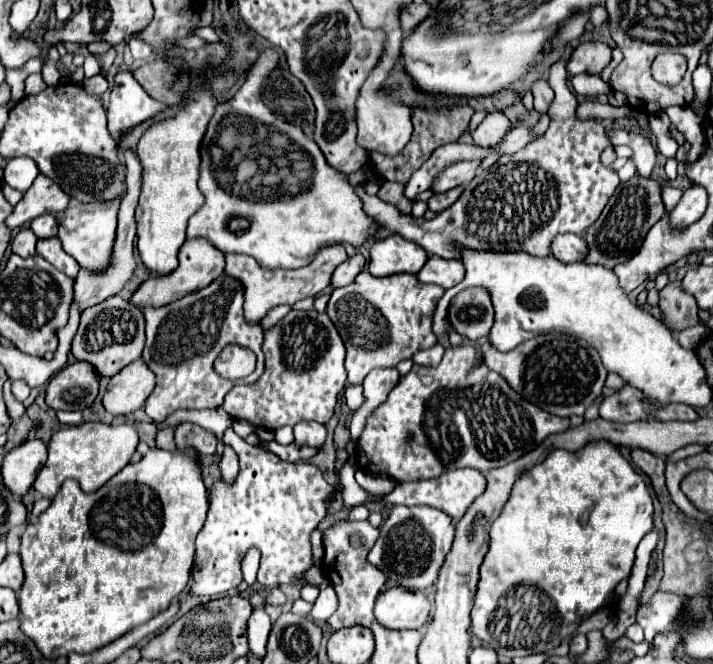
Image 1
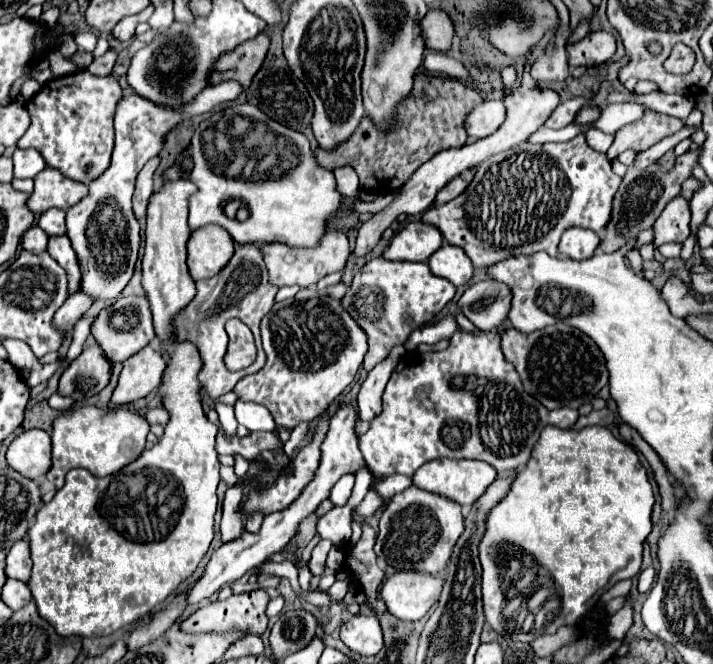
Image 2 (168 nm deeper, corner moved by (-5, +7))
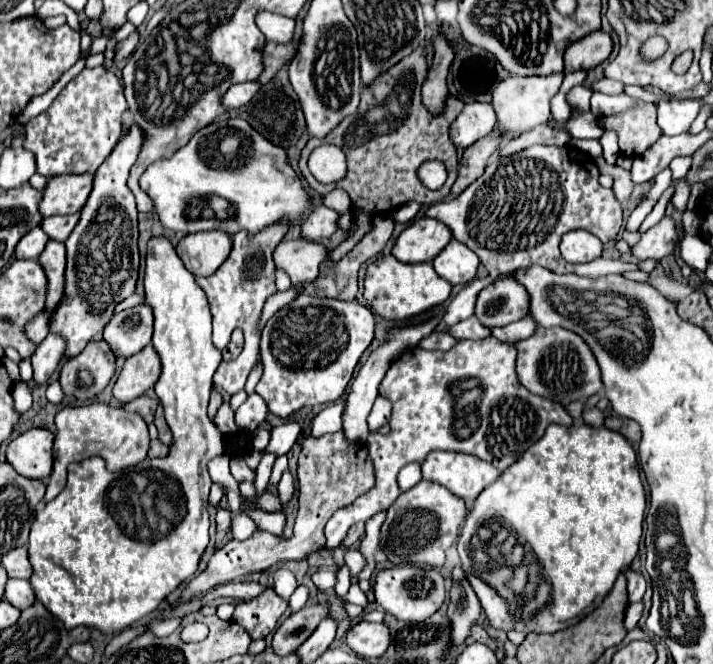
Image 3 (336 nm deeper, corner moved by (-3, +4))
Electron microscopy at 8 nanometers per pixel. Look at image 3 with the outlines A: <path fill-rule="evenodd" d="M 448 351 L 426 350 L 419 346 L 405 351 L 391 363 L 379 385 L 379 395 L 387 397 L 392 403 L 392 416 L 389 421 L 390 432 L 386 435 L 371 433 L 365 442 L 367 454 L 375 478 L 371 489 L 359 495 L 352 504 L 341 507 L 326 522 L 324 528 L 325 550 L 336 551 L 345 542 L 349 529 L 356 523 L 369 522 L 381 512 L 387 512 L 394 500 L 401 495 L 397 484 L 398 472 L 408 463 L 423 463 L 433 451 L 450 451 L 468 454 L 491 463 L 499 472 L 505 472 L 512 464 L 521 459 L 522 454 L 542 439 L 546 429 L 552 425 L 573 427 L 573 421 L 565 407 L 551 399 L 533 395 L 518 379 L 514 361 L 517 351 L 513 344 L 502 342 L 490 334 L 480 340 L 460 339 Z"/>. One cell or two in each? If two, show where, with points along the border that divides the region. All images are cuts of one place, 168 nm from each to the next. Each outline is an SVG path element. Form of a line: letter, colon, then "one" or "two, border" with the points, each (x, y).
A: one

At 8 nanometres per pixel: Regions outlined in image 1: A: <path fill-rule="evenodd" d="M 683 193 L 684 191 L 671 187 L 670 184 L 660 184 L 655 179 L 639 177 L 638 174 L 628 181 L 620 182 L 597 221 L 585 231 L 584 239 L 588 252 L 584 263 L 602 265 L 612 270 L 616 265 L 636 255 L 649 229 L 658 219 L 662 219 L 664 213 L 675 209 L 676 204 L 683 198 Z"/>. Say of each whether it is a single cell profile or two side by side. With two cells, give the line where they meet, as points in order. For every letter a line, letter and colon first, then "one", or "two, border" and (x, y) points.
A: two, border (662, 184), (660, 197), (665, 212)

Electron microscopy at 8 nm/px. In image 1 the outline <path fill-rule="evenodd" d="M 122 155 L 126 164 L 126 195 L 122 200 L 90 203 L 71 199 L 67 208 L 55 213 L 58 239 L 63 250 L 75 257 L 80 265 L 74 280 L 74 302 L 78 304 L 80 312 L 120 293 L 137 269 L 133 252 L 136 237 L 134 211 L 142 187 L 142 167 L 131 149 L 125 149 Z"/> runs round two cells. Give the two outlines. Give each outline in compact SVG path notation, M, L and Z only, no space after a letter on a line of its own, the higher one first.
M125 149L122 155L124 163L126 164L126 195L120 200L111 260L102 271L93 272L91 270L84 270L84 268L80 268L78 271L77 278L74 280L74 302L78 304L80 312L120 293L123 287L125 287L125 284L131 280L135 269L137 269L137 261L135 260L135 253L133 252L133 241L136 237L136 219L134 211L136 211L142 187L142 167L139 158L131 149Z
M71 199L67 208L55 213L58 239L63 250L75 257L80 268L98 272L109 264L115 242L119 206L120 200L90 203Z

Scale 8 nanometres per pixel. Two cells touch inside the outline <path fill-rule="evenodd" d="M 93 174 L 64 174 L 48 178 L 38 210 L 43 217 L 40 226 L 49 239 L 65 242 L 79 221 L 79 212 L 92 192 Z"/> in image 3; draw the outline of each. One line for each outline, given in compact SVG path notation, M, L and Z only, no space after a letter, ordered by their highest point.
M64 174L48 178L38 204L41 217L79 214L92 192L93 174Z
M79 214L56 215L43 218L40 226L49 239L65 242L78 224Z

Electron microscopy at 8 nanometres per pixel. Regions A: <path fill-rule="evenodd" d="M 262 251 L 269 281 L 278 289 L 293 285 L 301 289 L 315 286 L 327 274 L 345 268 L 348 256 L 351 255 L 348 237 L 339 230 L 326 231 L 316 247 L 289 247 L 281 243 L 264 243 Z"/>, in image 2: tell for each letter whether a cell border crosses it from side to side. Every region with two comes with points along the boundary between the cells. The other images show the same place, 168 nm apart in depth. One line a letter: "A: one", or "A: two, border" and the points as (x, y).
A: one

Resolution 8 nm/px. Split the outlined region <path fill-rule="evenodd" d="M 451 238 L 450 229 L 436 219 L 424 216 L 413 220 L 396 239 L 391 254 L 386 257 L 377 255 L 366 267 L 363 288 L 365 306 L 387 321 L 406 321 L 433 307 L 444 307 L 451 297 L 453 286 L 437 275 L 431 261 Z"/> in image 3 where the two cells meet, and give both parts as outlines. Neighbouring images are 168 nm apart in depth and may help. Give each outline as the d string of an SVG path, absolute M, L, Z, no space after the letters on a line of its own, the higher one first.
M419 217L400 233L391 255L406 264L431 262L450 242L450 229L436 219Z
M391 254L386 257L377 255L371 260L364 275L363 302L373 314L380 315L387 321L406 321L433 307L442 308L448 303L453 286L437 275L431 262L406 264Z

